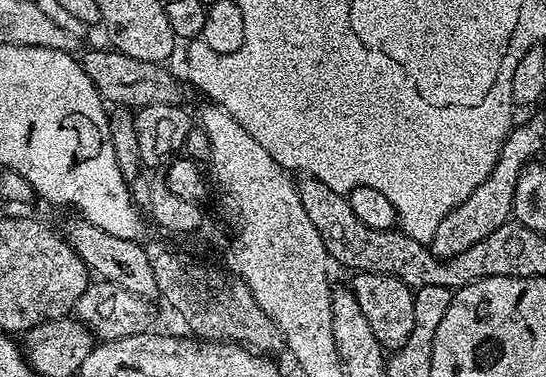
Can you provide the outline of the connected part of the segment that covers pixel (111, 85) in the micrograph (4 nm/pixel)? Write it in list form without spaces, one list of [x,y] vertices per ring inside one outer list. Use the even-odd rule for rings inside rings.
[[[91,50],[82,55],[81,61],[85,76],[93,82],[93,88],[102,96],[104,103],[112,107],[125,106],[138,108],[149,104],[169,104],[183,106],[186,103],[189,86],[186,81],[174,78],[166,69],[166,65],[145,60],[133,60],[133,56],[125,56],[120,50]]]

